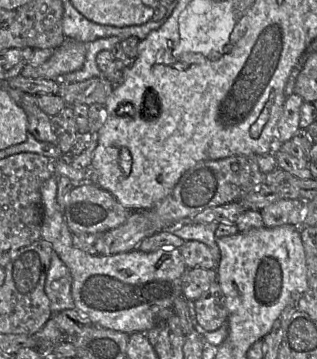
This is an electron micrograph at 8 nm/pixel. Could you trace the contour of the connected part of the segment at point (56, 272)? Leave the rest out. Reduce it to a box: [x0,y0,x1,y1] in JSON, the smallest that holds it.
[45,252,75,316]

